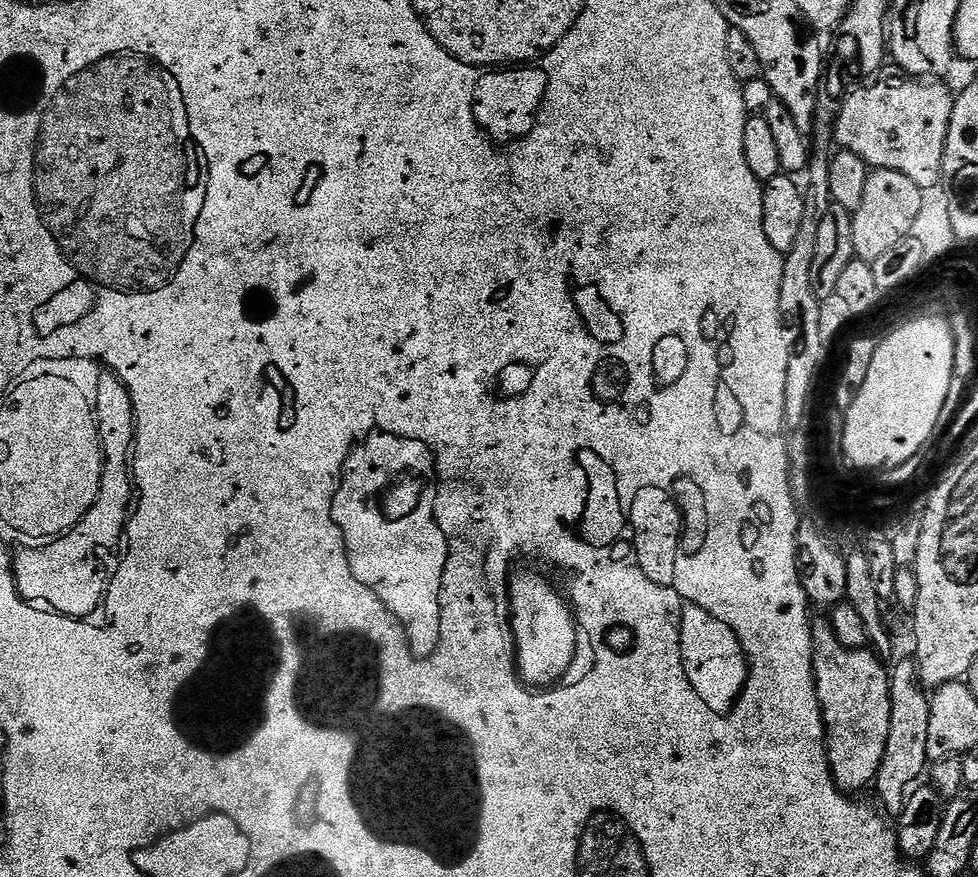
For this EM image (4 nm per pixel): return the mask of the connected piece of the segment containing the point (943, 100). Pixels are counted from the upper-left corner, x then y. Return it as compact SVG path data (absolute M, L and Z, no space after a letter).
M907 74L901 75L899 78L901 80L880 80L880 79L877 79L875 82L872 82L872 83L877 82L877 84L872 84L869 86L869 88L857 87L855 90L849 91L847 93L847 95L845 95L842 103L839 105L839 108L838 108L838 111L836 114L836 123L834 125L834 140L835 140L835 143L837 145L839 145L839 147L841 149L843 149L843 151L853 152L854 154L858 154L858 158L862 158L863 160L865 160L867 162L869 169L875 170L877 168L885 168L886 170L898 170L898 174L906 174L906 178L910 178L910 182L914 182L914 186L918 186L922 190L929 190L928 188L934 187L935 184L937 187L937 185L939 185L941 183L941 180L942 180L941 179L941 176L943 174L942 158L944 157L944 151L946 150L946 130L950 130L950 110L952 109L954 92L953 92L953 89L950 90L947 88L946 85L940 84L940 83L944 83L944 82L941 82L939 79L936 79L936 78L913 78Z

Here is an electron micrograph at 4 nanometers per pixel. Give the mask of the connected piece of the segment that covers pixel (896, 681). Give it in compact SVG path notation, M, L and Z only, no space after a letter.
M911 659L900 660L894 666L892 664L890 677L890 732L886 739L885 756L877 770L874 789L876 788L876 796L880 799L879 807L885 813L898 814L904 809L909 792L921 783L930 764L926 754L926 738L930 734L930 696L922 687L916 674L915 663Z

